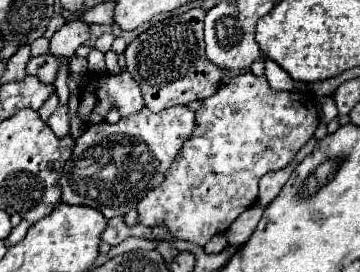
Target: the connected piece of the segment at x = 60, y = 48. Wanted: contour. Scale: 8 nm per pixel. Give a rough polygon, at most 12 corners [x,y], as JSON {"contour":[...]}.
{"contour":[[66,22],[50,38],[50,54],[70,58],[90,40],[90,24]]}

